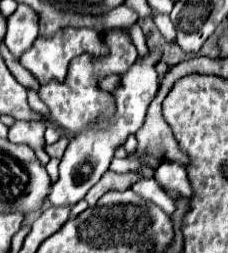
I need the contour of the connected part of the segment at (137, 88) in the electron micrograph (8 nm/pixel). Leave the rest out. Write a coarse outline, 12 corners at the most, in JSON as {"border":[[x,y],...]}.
{"border":[[159,51],[113,91],[117,113],[69,141],[51,205],[73,207],[143,125]]}

